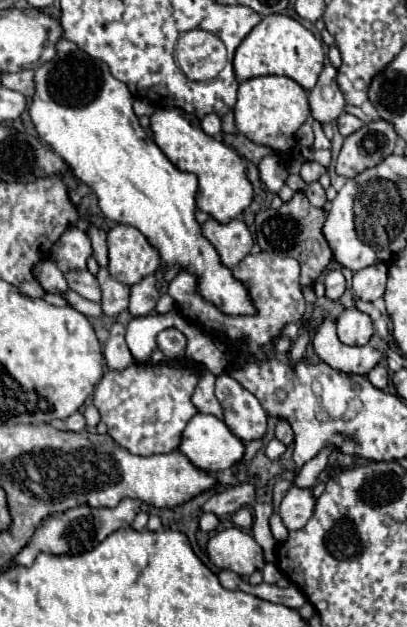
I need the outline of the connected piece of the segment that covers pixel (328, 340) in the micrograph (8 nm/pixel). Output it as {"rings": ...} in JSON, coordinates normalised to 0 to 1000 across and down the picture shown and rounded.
{"rings":[[[794,509],[764,547],[789,576],[799,576],[828,592],[882,595],[882,598],[902,598],[902,592],[941,573],[953,553],[926,534],[889,553],[857,553],[838,547],[823,531],[823,509]]]}

